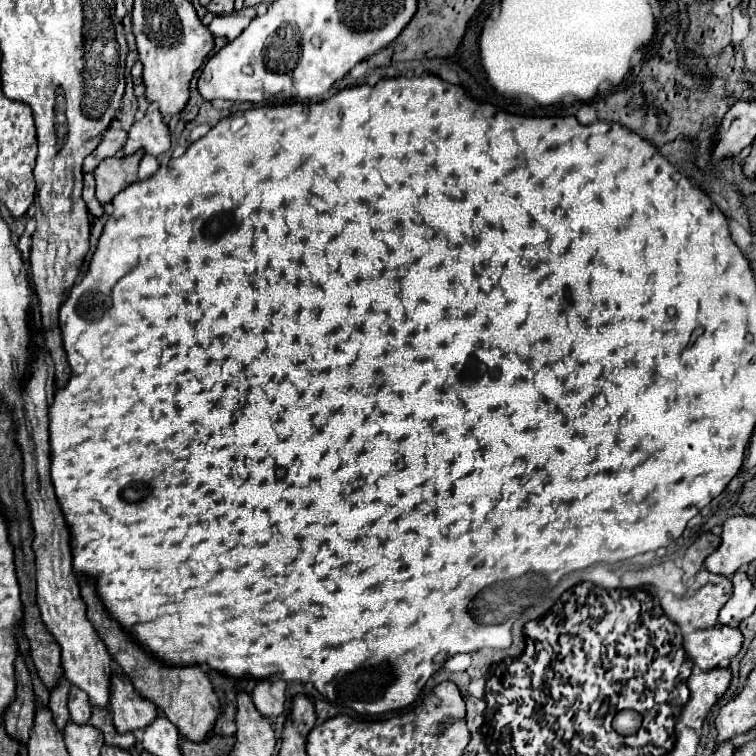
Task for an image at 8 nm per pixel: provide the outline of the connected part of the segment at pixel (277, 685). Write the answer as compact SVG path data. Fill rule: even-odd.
M258 681L252 701L260 715L274 721L286 707L286 681Z

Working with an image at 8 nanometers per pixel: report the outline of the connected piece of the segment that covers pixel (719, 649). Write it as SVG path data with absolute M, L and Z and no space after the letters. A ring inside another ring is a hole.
M716 625L684 635L684 649L702 671L716 669L722 659L732 659L742 647L740 629Z

